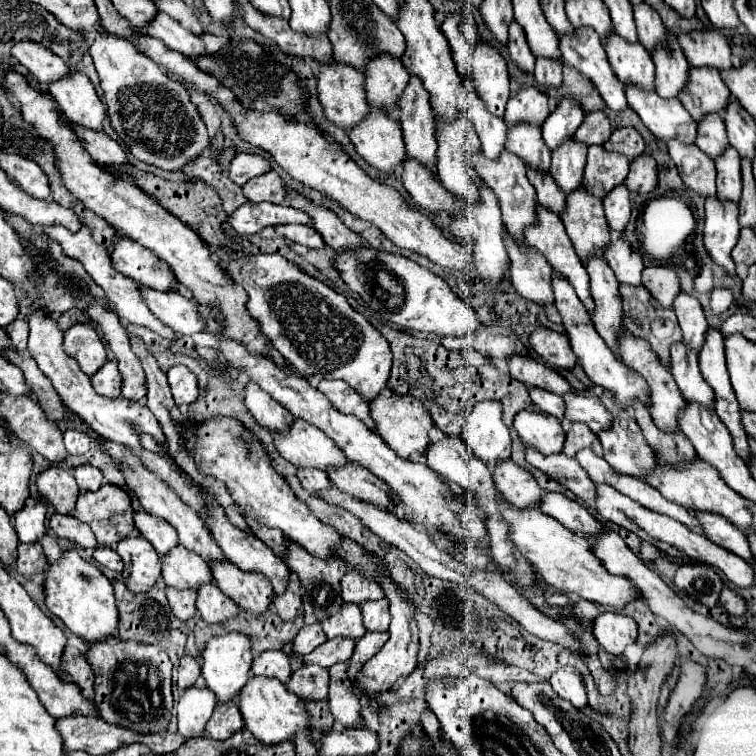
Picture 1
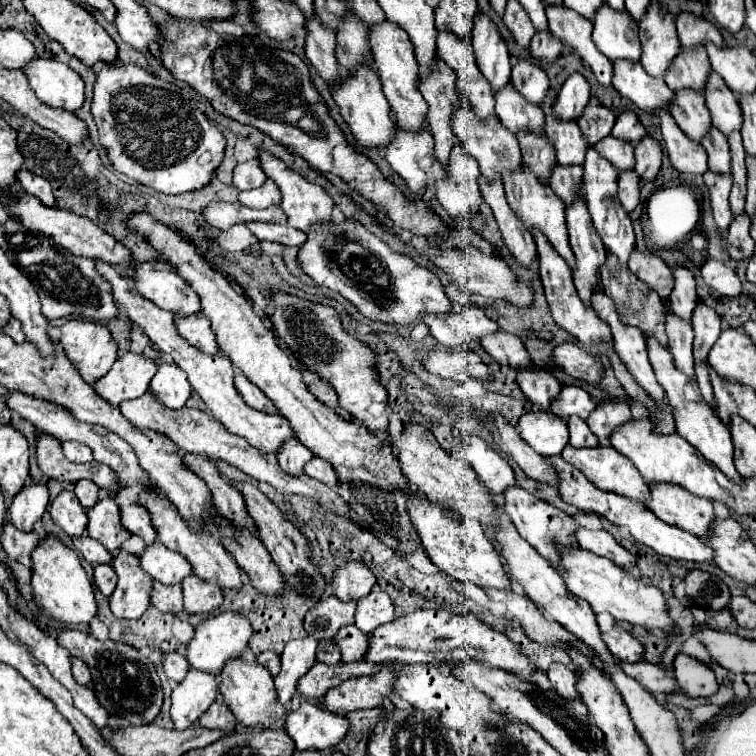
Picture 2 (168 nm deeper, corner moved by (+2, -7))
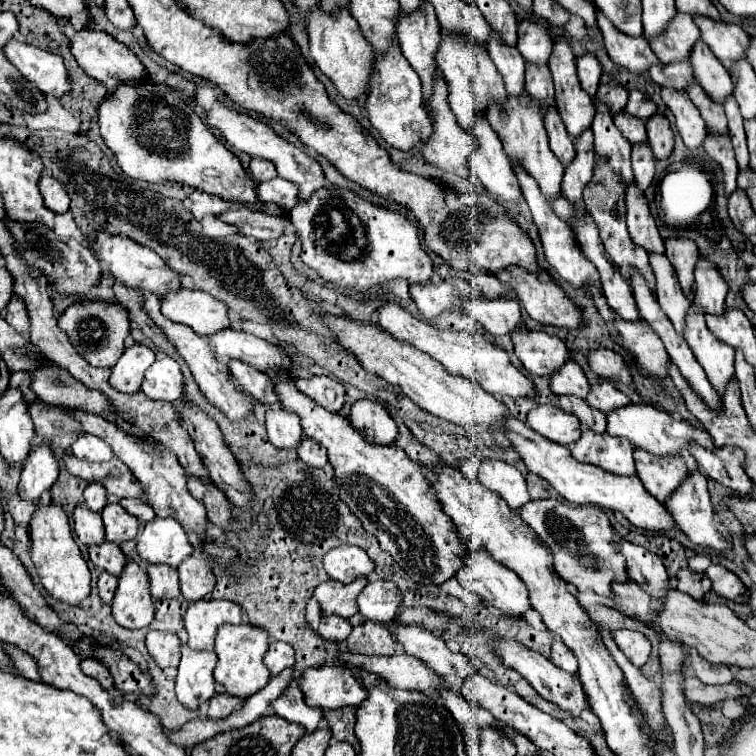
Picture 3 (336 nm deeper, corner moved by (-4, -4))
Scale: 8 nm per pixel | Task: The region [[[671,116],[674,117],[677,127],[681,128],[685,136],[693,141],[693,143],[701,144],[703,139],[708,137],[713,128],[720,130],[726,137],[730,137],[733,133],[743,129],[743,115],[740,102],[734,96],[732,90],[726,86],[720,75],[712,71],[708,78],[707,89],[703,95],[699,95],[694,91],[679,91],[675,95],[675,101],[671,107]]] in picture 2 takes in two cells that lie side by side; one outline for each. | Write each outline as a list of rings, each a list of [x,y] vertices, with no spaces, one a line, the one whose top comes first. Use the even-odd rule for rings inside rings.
[[[712,71],[703,96],[712,115],[713,125],[726,137],[743,129],[743,115],[740,102],[726,86],[720,75]]]
[[[679,91],[675,95],[670,115],[674,117],[677,127],[693,143],[703,143],[703,139],[715,128],[704,96],[694,91]]]

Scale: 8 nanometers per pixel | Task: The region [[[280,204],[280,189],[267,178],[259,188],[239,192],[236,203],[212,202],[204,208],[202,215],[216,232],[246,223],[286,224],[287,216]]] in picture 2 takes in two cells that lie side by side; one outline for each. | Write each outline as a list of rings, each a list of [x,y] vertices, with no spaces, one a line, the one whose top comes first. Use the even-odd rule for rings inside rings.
[[[270,178],[259,188],[239,192],[238,201],[248,209],[263,210],[281,204],[281,192]]]
[[[239,201],[236,203],[212,202],[207,208],[204,208],[202,215],[209,227],[216,232],[227,231],[235,225],[245,226],[246,223],[287,223],[287,216],[280,205],[255,210],[245,208]]]

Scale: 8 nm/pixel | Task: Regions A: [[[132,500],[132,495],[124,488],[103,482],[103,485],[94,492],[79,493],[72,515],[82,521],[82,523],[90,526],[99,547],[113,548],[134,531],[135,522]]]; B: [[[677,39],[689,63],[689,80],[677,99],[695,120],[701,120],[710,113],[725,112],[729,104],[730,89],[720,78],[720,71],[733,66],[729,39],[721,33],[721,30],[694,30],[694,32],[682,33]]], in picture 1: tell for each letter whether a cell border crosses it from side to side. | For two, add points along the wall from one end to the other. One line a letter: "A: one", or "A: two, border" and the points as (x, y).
A: one
B: two, border (689, 65), (691, 64), (696, 67), (712, 66), (720, 70)

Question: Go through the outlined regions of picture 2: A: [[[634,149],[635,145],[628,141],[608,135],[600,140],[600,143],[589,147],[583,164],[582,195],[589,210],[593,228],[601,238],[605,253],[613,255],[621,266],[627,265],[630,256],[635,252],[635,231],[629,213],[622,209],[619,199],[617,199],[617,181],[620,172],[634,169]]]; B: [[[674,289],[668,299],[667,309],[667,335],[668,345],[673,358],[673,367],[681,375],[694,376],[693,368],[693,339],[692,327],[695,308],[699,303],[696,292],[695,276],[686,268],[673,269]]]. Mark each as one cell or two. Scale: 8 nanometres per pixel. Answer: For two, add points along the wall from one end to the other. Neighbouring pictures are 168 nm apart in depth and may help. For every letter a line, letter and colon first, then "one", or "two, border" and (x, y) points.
A: two, border (593, 147), (605, 159), (618, 173)
B: two, border (668, 307), (679, 318), (689, 326)

